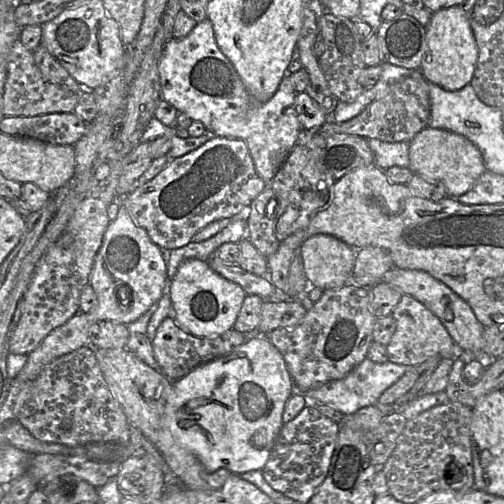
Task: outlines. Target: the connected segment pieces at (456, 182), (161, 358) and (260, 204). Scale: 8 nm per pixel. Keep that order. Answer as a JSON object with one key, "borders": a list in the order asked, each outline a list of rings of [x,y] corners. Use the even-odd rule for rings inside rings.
{"borders":[[[[426,127],[409,142],[408,168],[424,179],[441,181],[447,197],[457,198],[468,192],[486,171],[480,150],[466,137],[455,132]]],[[[169,316],[159,325],[153,339],[152,348],[160,371],[174,382],[197,366],[229,354],[236,347],[245,343],[246,340],[247,338],[243,333],[234,329],[213,337],[194,336],[180,328],[173,316]]],[[[268,186],[246,212],[246,237],[266,258],[275,253],[280,244],[276,236],[277,205],[277,199]]]]}

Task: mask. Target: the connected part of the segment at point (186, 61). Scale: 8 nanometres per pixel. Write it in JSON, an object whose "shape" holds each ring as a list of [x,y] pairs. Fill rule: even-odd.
{"shape":[[[205,19],[184,38],[169,39],[158,62],[160,96],[179,113],[201,122],[212,137],[243,140],[259,177],[270,184],[299,141],[303,128],[293,104],[296,92],[286,75],[276,93],[265,103],[256,102],[231,61],[218,47],[213,25]]]}

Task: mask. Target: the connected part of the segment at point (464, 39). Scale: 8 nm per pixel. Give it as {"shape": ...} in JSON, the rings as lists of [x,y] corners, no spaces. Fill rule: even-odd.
{"shape":[[[457,5],[433,12],[426,28],[426,47],[421,72],[428,82],[448,91],[457,91],[473,78],[478,48],[463,6]]]}

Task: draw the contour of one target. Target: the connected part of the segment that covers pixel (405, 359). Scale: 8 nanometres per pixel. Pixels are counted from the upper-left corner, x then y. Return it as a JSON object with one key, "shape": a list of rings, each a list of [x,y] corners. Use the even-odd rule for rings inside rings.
{"shape":[[[403,294],[391,316],[395,319],[396,329],[386,346],[389,361],[412,367],[436,355],[442,359],[458,357],[457,345],[440,319],[416,298]]]}

